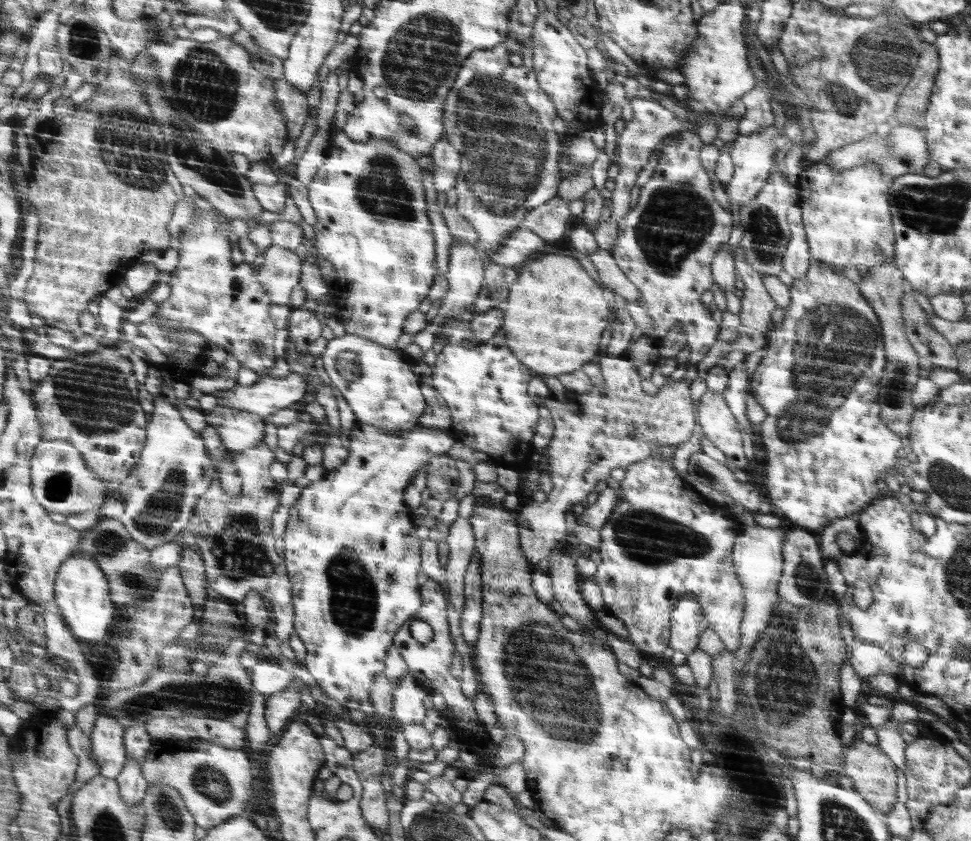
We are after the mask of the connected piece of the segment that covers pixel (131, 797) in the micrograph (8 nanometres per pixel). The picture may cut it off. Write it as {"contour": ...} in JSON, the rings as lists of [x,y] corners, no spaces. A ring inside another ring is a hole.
{"contour":[[[130,757],[122,774],[117,778],[121,786],[124,800],[128,801],[131,807],[144,804],[150,782],[145,777],[144,767],[141,762]]]}

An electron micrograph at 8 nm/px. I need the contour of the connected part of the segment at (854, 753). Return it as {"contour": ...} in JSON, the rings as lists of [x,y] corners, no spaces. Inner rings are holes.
{"contour":[[[856,739],[853,744],[850,744],[848,750],[843,752],[844,760],[844,774],[854,782],[854,788],[860,793],[867,801],[875,807],[875,810],[880,812],[890,812],[894,803],[896,802],[896,765],[891,760],[891,757],[880,750],[877,745],[870,745],[863,740]]]}

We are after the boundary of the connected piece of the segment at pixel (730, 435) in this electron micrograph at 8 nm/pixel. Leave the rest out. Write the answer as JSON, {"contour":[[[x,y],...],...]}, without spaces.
{"contour":[[[707,391],[700,398],[698,424],[702,426],[705,438],[717,446],[738,468],[745,469],[749,462],[742,450],[742,434],[736,426],[734,413],[722,393]]]}

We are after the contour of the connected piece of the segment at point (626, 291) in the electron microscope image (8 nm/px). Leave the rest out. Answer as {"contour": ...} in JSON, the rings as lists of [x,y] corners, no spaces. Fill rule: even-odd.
{"contour":[[[598,248],[592,255],[586,256],[596,266],[602,283],[607,284],[614,293],[622,296],[626,302],[638,302],[641,298],[640,291],[635,284],[632,284],[631,280],[626,278],[608,251]]]}

